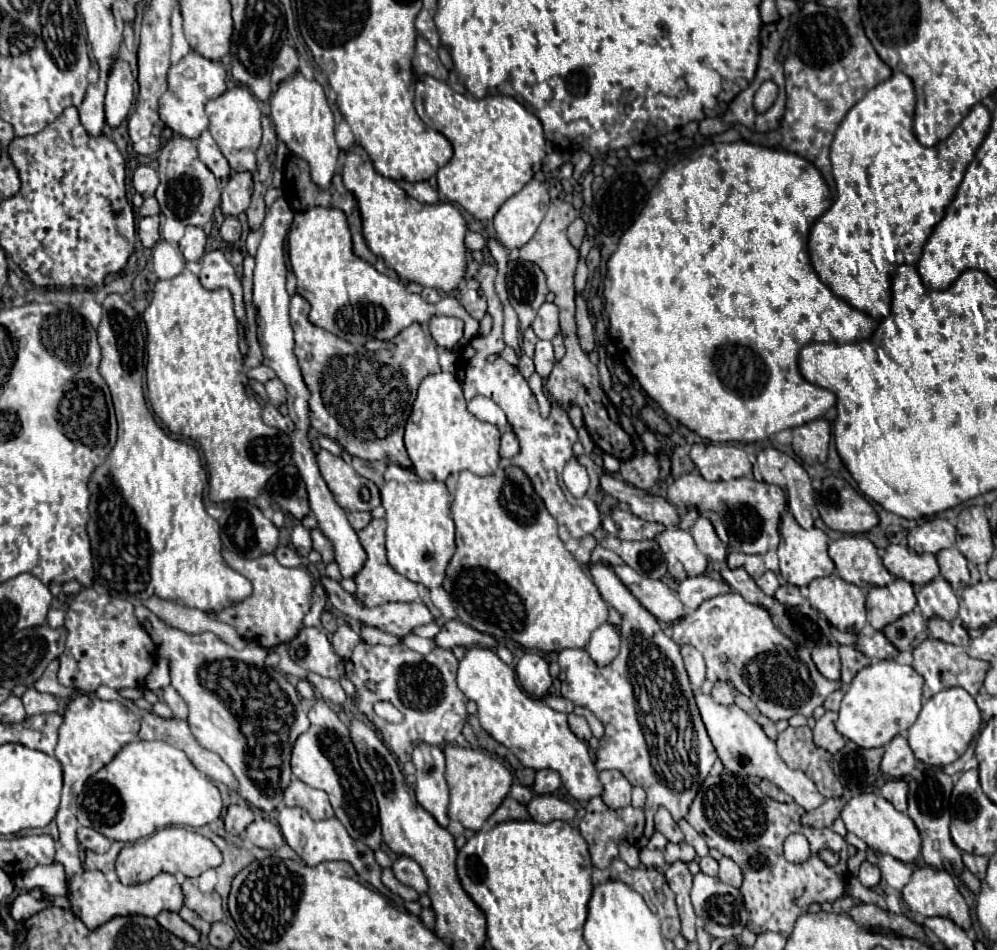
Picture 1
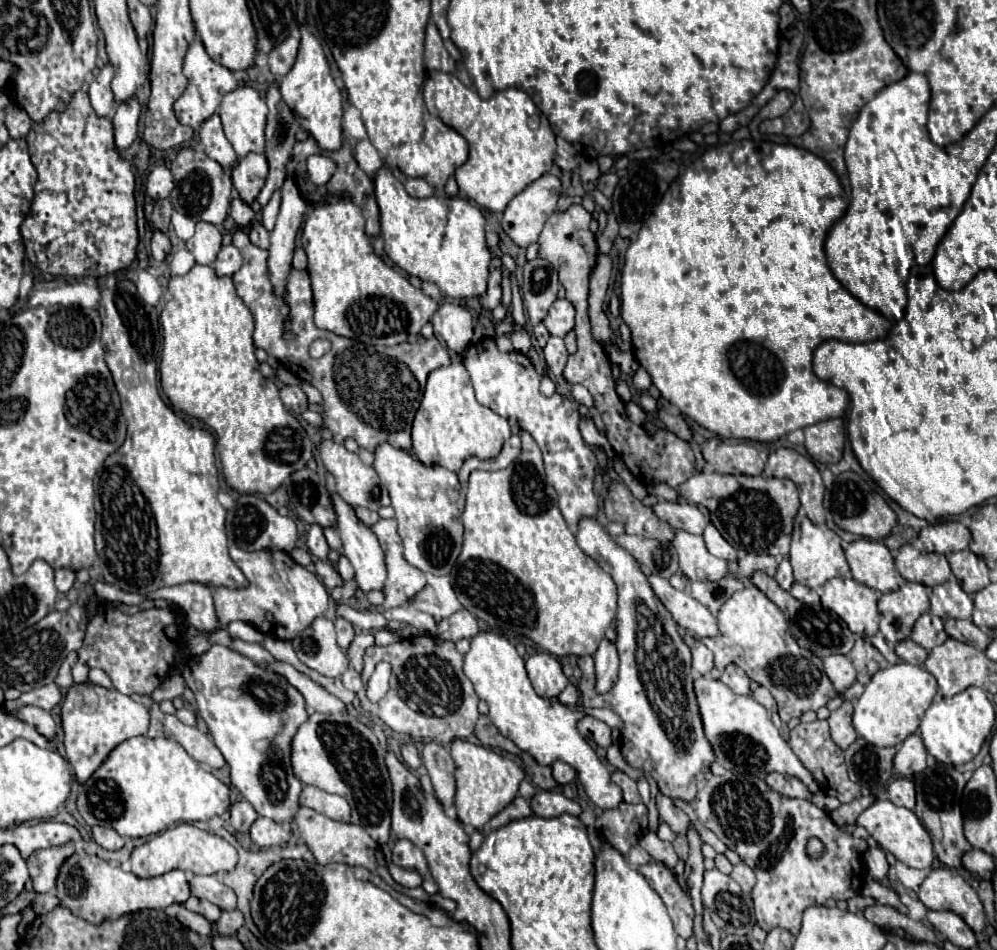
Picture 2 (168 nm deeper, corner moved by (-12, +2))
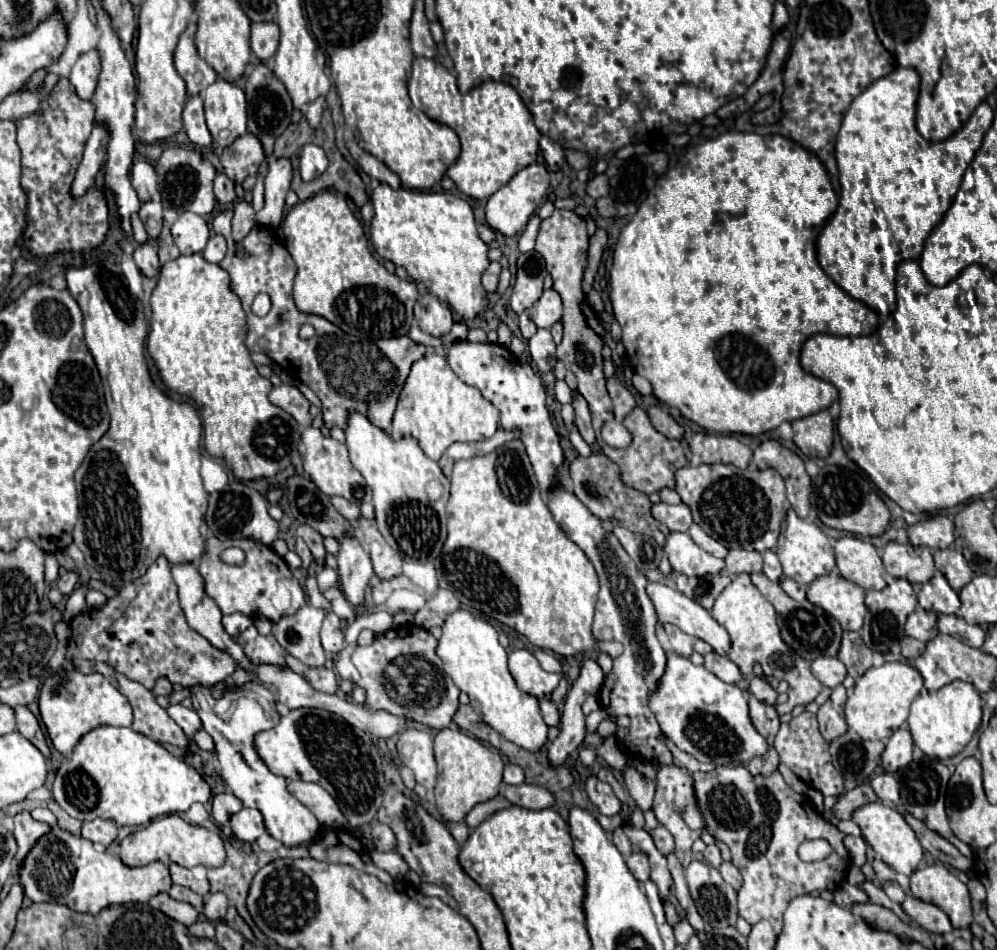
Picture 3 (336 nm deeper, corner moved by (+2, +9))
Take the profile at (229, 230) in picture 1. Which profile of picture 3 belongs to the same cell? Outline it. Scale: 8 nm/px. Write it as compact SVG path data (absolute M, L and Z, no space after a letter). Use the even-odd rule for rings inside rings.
M217 174L217 178L215 178L215 198L221 206L233 204L237 200L235 190L233 190L233 182L225 174Z

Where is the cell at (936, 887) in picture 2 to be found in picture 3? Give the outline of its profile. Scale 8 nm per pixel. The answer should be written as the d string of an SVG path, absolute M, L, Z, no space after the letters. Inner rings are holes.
M931 864L919 868L911 876L911 892L915 898L939 906L949 916L953 928L971 926L973 914L971 914L969 890L943 864ZM967 910L969 910L969 922L967 922Z

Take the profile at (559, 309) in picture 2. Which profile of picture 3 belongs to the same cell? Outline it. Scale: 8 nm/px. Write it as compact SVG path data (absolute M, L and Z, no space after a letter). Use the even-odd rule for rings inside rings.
M545 290L543 296L531 306L531 316L537 328L551 328L563 316L563 304L555 290Z

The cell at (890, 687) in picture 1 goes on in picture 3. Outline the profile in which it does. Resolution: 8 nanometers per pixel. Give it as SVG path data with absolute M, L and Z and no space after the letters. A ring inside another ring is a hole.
M885 662L883 666L869 668L855 680L855 688L845 704L845 720L865 740L887 740L893 730L901 728L909 716L911 702L919 696L923 678L917 668L905 662Z

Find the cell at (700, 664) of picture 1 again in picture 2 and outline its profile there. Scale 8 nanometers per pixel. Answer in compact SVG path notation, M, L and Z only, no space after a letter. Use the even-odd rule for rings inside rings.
M687 635L687 637L685 637L685 643L687 643L689 649L691 649L695 673L701 673L701 675L709 673L709 671L713 669L713 653L711 653L697 637L693 637L693 635Z

